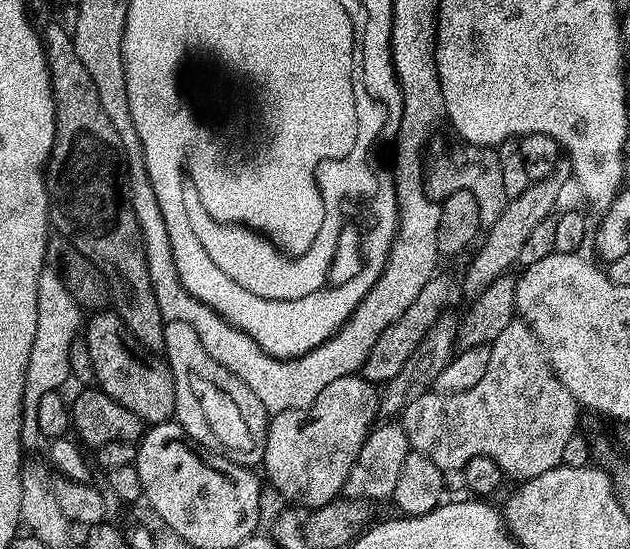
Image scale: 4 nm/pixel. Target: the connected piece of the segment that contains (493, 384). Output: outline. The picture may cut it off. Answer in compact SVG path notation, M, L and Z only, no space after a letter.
M521 318L504 326L500 338L489 345L489 350L488 370L484 370L484 378L480 378L472 390L453 394L428 391L402 409L400 423L411 449L432 458L443 473L459 471L473 456L483 456L492 458L492 462L500 466L503 477L510 479L511 476L514 482L531 480L544 474L544 470L552 470L562 464L564 446L568 438L576 434L577 428L574 427L578 424L580 405L572 398L564 382L556 378L550 363L546 361L542 343Z

